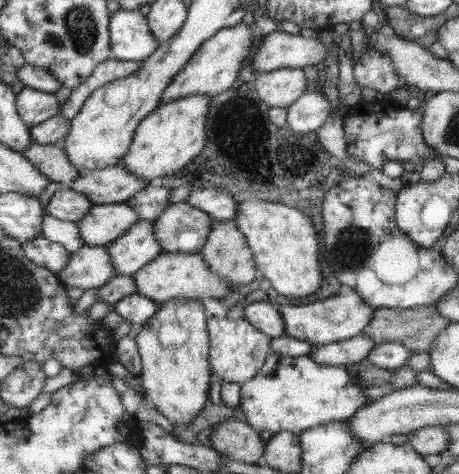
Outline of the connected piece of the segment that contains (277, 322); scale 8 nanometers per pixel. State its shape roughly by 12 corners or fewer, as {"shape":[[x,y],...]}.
{"shape":[[252,302],[244,310],[256,329],[272,337],[286,335],[280,307]]}

